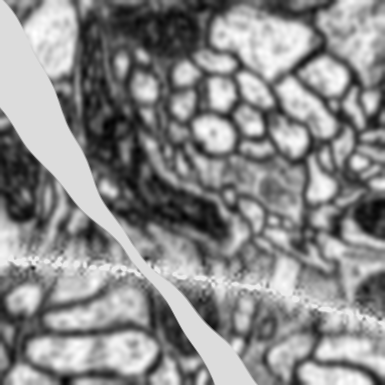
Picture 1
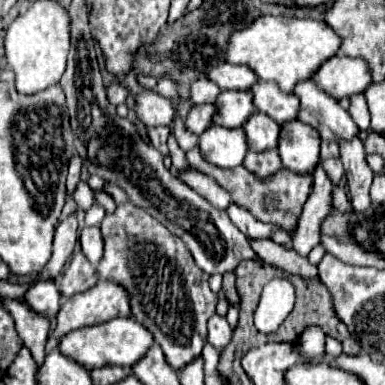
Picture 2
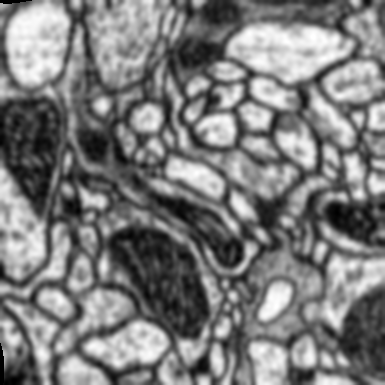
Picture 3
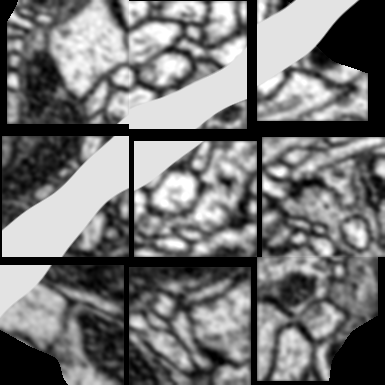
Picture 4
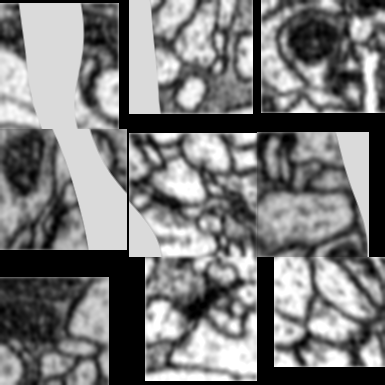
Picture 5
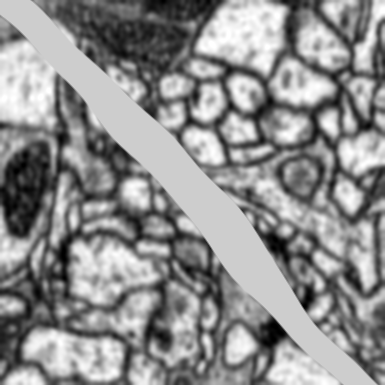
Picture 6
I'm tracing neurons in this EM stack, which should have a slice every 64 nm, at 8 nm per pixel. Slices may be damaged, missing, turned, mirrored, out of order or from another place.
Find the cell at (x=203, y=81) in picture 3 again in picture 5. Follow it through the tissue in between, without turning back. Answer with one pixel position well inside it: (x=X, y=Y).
(x=51, y=365)

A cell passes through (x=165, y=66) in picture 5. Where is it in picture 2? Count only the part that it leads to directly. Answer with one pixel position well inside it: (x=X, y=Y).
(x=153, y=371)

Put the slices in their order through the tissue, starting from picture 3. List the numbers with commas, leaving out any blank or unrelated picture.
3, 2, 1, 4, 6, 5

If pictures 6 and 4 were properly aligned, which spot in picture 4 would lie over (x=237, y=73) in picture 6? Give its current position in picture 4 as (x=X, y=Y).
(x=110, y=81)

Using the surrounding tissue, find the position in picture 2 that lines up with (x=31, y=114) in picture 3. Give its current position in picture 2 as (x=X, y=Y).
(x=38, y=109)

